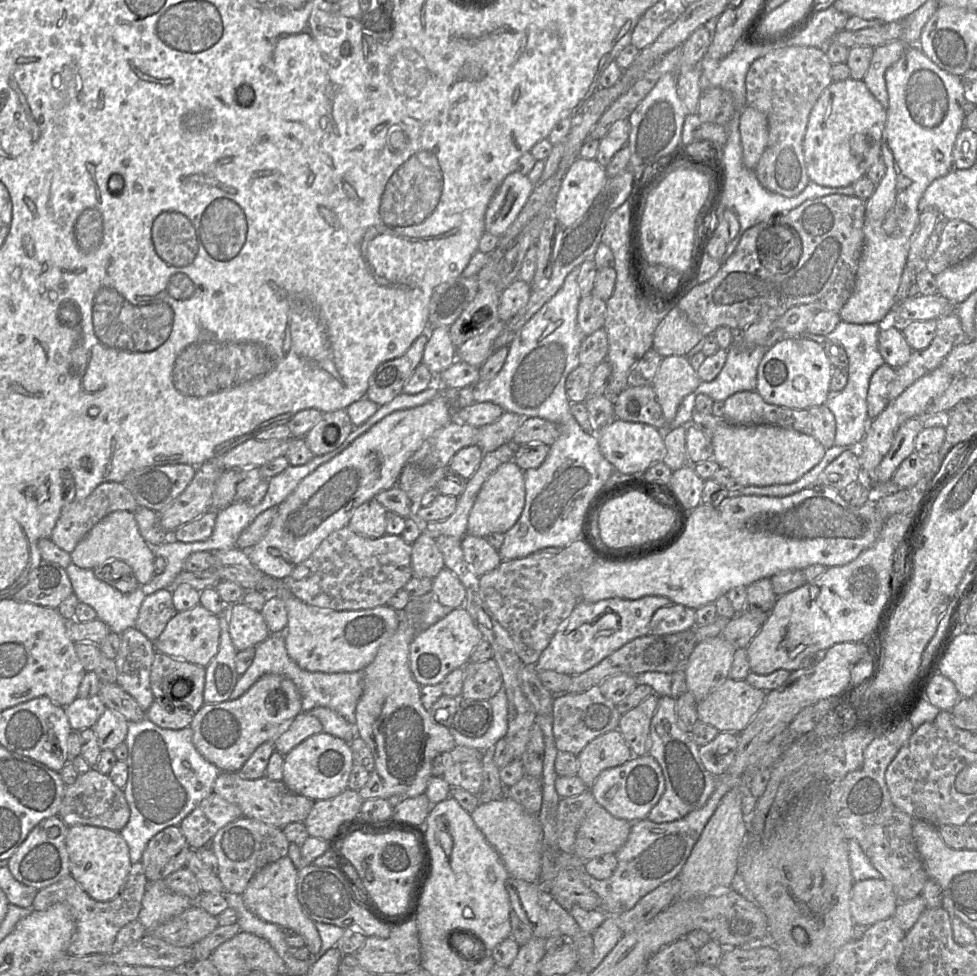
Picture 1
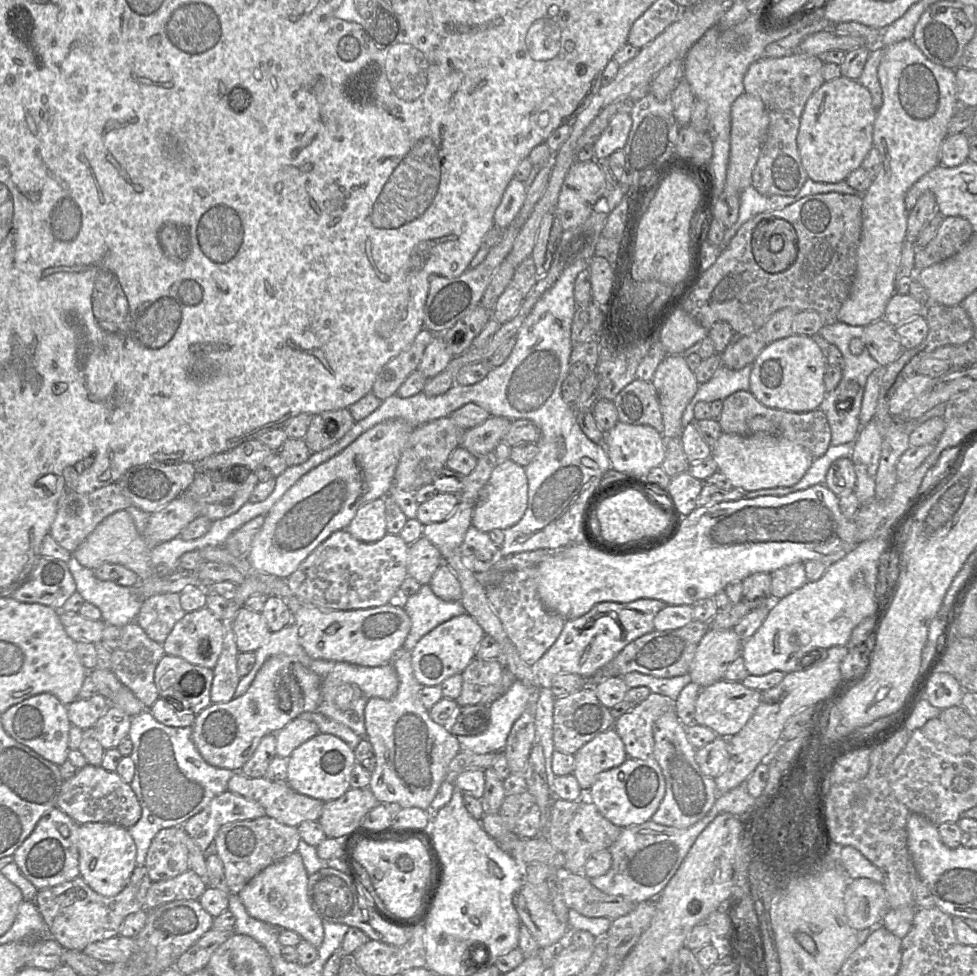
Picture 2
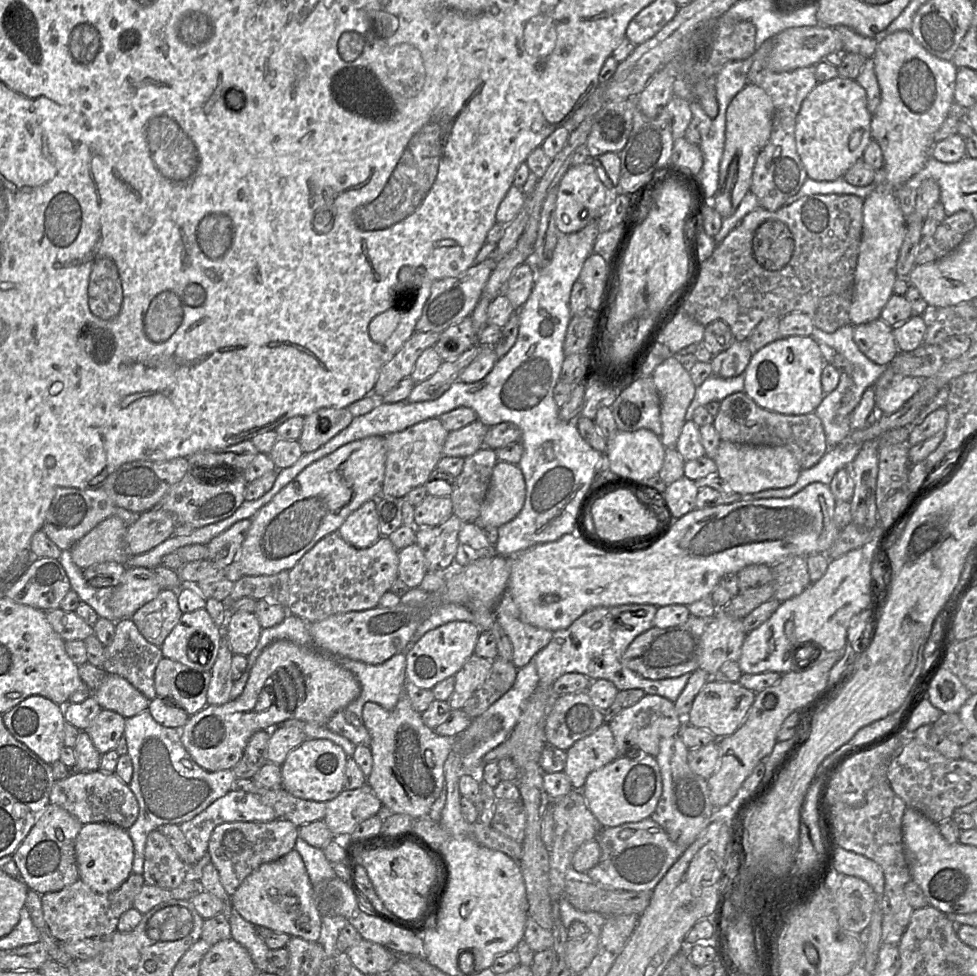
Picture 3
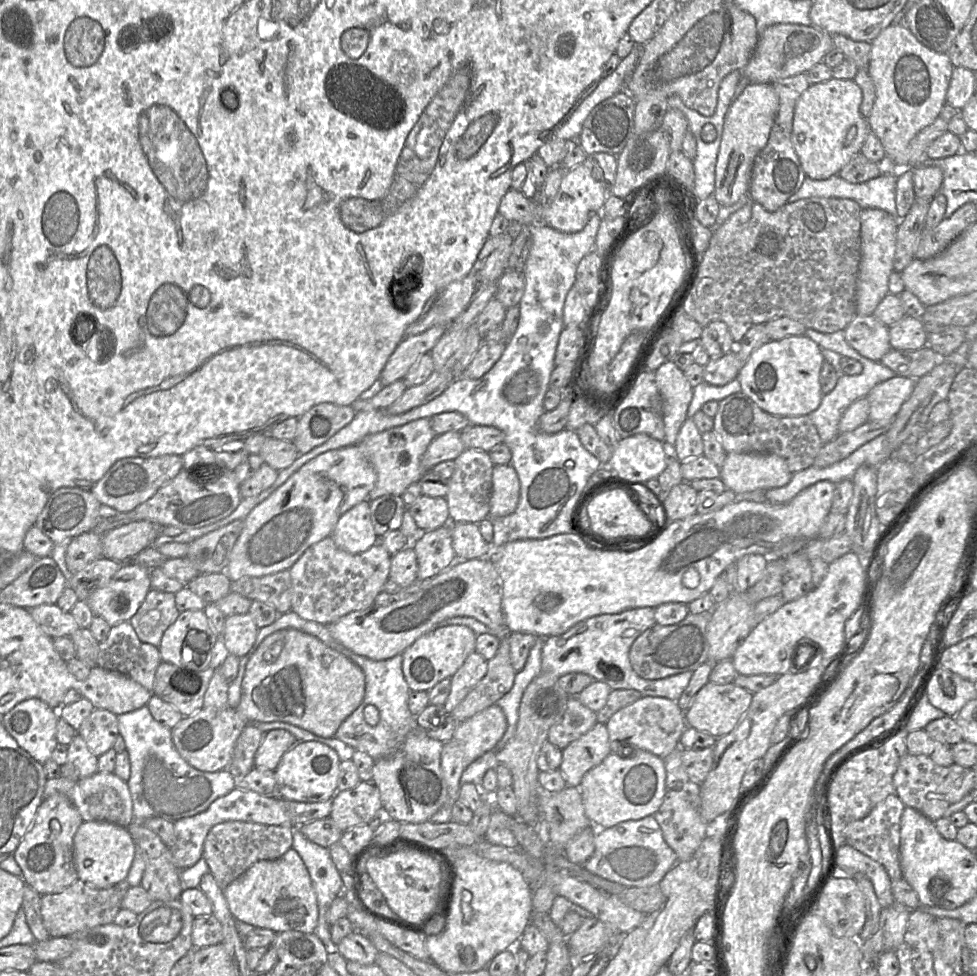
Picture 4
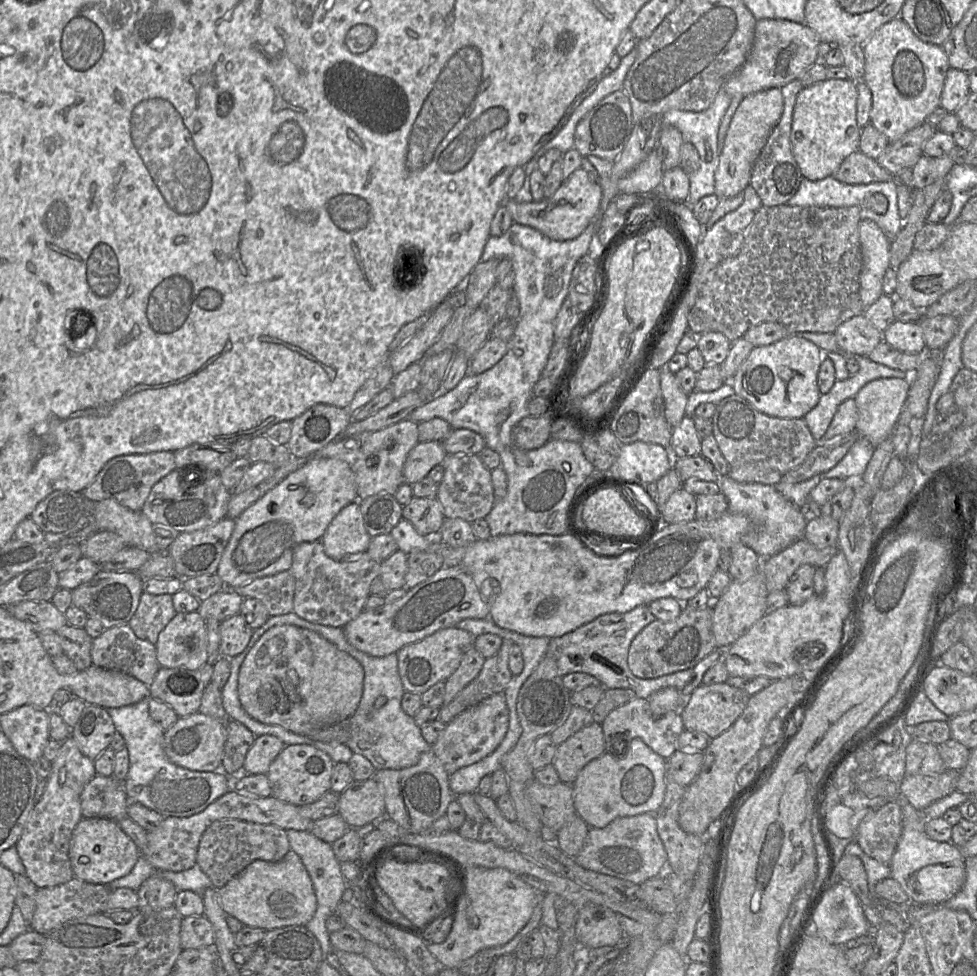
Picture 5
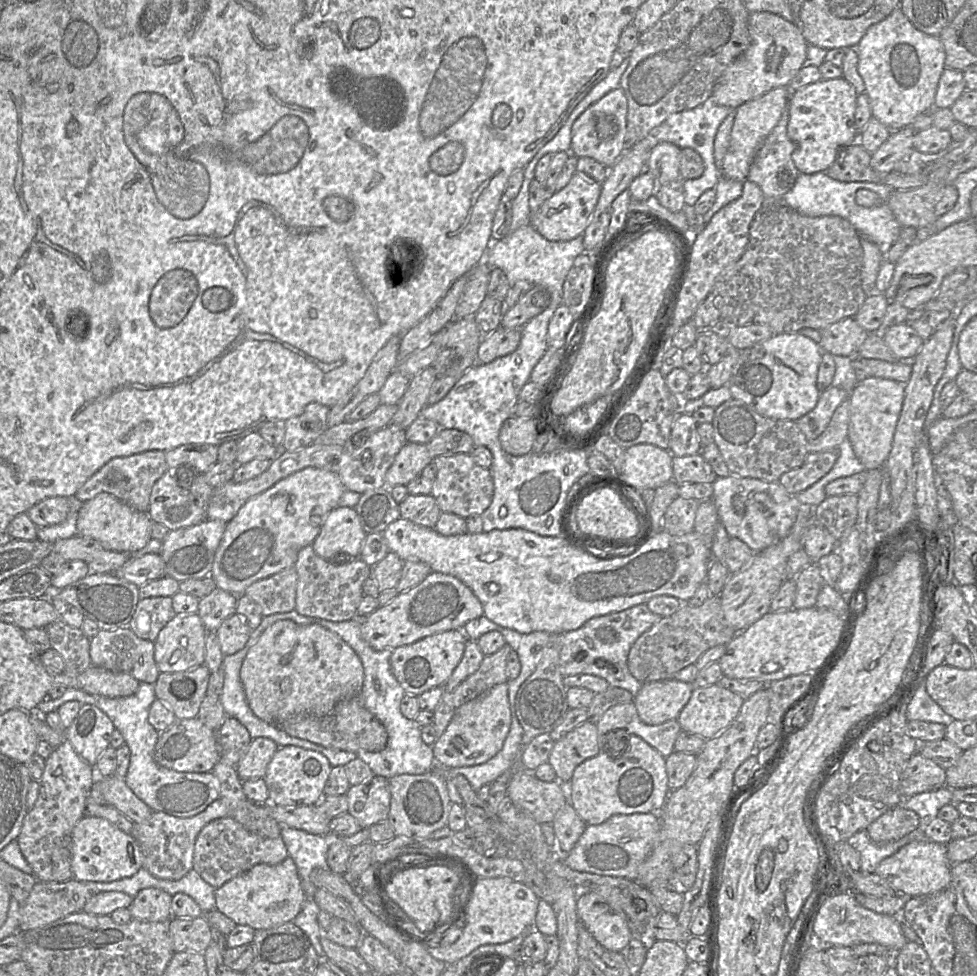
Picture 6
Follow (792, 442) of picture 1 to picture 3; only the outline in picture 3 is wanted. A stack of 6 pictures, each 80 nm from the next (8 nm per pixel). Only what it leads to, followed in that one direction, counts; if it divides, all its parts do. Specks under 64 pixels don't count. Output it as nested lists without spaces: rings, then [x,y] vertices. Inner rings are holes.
[[[721,440],[714,461],[717,475],[729,484],[732,492],[740,495],[790,487],[796,483],[802,470],[793,453],[784,446],[739,444]]]

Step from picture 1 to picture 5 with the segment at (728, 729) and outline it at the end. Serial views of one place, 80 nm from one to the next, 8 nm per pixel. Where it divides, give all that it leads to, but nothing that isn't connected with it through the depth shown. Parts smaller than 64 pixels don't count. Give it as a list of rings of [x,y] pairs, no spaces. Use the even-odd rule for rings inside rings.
[[[727,683],[702,684],[693,691],[680,710],[684,728],[689,731],[696,731],[712,740],[729,729],[740,717],[749,698],[750,696],[746,692],[731,687]]]

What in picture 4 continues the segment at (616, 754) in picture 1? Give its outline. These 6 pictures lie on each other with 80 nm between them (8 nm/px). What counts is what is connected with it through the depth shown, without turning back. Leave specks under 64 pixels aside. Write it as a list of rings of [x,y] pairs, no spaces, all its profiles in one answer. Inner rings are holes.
[[[597,722],[588,732],[562,750],[559,771],[567,786],[577,788],[584,775],[609,754],[611,746],[607,727]]]

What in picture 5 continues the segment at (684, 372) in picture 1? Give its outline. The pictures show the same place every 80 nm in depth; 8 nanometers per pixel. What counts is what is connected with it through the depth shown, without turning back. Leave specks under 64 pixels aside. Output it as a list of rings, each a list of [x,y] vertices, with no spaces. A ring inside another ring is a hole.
[[[666,367],[661,368],[660,371],[660,387],[664,400],[665,419],[673,429],[680,424],[686,415],[685,407],[689,394],[682,391],[675,375]]]

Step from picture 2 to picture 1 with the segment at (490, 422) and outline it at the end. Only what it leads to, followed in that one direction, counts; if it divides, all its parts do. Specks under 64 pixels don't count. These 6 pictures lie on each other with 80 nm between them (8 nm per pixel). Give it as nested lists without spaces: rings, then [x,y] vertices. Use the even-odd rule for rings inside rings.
[[[504,411],[497,421],[479,428],[477,445],[485,454],[486,452],[494,451],[503,444],[511,443],[514,433],[525,418],[528,417]]]

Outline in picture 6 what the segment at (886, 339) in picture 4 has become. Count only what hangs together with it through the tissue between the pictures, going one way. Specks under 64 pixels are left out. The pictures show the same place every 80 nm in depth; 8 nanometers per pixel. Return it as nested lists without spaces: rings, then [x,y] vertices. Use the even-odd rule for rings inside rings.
[[[853,317],[844,318],[819,331],[822,351],[849,357],[856,355],[869,334]]]

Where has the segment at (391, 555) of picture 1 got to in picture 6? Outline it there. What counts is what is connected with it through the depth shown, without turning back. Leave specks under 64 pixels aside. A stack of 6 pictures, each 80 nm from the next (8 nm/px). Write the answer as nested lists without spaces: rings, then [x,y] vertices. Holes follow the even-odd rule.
[[[307,545],[299,551],[294,567],[297,571],[295,610],[299,614],[334,622],[347,621],[357,616],[357,608],[364,596],[363,583],[372,572],[372,567],[361,558],[329,561],[318,556],[312,545]]]

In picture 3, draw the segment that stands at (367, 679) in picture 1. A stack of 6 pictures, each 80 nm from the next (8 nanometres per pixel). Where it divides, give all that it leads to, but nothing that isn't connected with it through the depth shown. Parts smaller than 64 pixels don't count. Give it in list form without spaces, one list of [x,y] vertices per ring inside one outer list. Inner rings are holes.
[[[403,690],[393,710],[386,710],[375,702],[367,702],[363,708],[363,720],[370,735],[373,767],[367,784],[373,789],[382,805],[393,814],[408,814],[414,819],[427,818],[432,804],[445,788],[444,763],[454,746],[454,738],[439,736],[427,727],[421,714],[412,707],[406,690]]]

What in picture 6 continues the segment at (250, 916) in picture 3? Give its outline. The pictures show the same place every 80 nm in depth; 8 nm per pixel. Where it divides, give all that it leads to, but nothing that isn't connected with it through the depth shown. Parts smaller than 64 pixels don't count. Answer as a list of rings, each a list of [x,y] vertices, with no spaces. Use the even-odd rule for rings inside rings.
[[[290,856],[276,865],[257,864],[225,882],[214,894],[216,909],[236,924],[248,925],[255,930],[291,922],[300,912],[304,901],[297,867]]]

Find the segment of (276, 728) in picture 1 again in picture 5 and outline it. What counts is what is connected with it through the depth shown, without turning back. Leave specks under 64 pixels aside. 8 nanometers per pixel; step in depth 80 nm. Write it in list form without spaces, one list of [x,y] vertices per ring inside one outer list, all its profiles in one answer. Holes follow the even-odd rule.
[[[278,625],[267,630],[246,655],[240,667],[238,677],[239,700],[244,710],[252,718],[261,723],[278,725],[295,734],[305,735],[309,737],[324,727],[332,726],[351,717],[355,713],[360,703],[363,694],[363,688],[364,668],[361,663],[359,663],[350,654],[340,650],[335,644],[321,636],[319,633],[295,625]],[[200,712],[179,717],[164,733],[163,749],[174,764],[193,771],[212,772],[222,767],[227,730],[226,720],[218,720]]]

